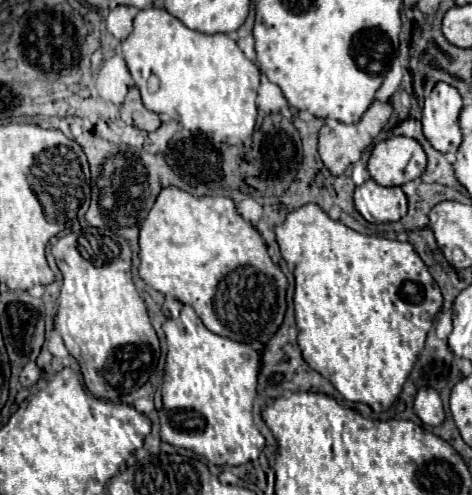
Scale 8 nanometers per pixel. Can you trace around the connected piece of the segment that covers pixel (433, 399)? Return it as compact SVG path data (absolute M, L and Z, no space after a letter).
M420 388L414 398L414 412L428 426L438 426L444 420L444 408L438 392L434 388Z

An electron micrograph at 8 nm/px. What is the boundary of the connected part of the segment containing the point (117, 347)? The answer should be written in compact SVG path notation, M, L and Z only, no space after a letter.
M84 228L62 236L52 246L52 254L64 276L56 330L78 360L86 388L106 400L138 390L158 364L160 342L130 276L128 242L108 228Z

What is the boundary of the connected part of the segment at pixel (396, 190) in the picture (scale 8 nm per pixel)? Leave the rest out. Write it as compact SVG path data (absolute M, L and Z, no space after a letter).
M368 178L354 192L356 210L368 222L396 222L406 214L406 194L400 186L380 186Z

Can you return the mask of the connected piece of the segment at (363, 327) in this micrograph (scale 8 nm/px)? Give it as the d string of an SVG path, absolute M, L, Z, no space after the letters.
M318 204L292 210L286 220L276 226L276 238L282 258L296 276L294 310L302 358L310 368L330 380L346 400L368 404L374 412L388 410L396 402L416 362L416 354L424 348L434 316L442 308L440 288L426 264L410 242L354 232L342 222L332 220Z

